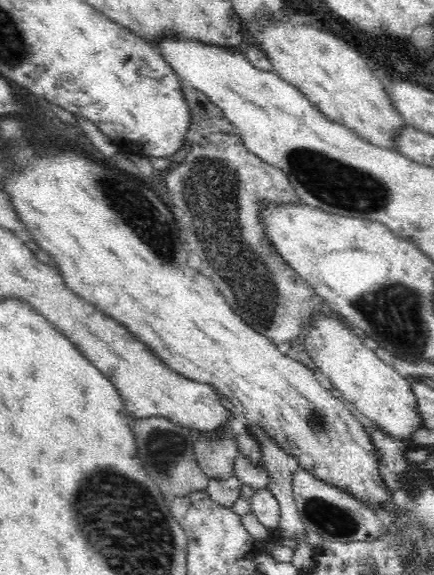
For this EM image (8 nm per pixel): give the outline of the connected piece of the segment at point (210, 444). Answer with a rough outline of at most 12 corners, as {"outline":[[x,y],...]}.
{"outline":[[232,428],[221,434],[199,436],[195,459],[209,479],[225,480],[240,454]]}

